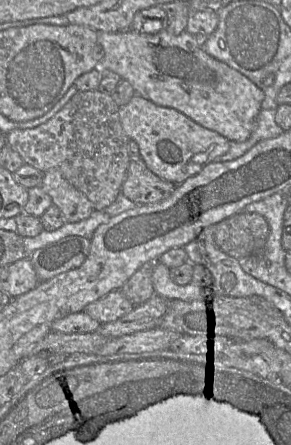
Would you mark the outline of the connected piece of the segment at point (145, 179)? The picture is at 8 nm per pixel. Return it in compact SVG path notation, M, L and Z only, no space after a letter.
M140 155L130 159L121 191L136 205L158 203L171 195L176 185L148 169Z

